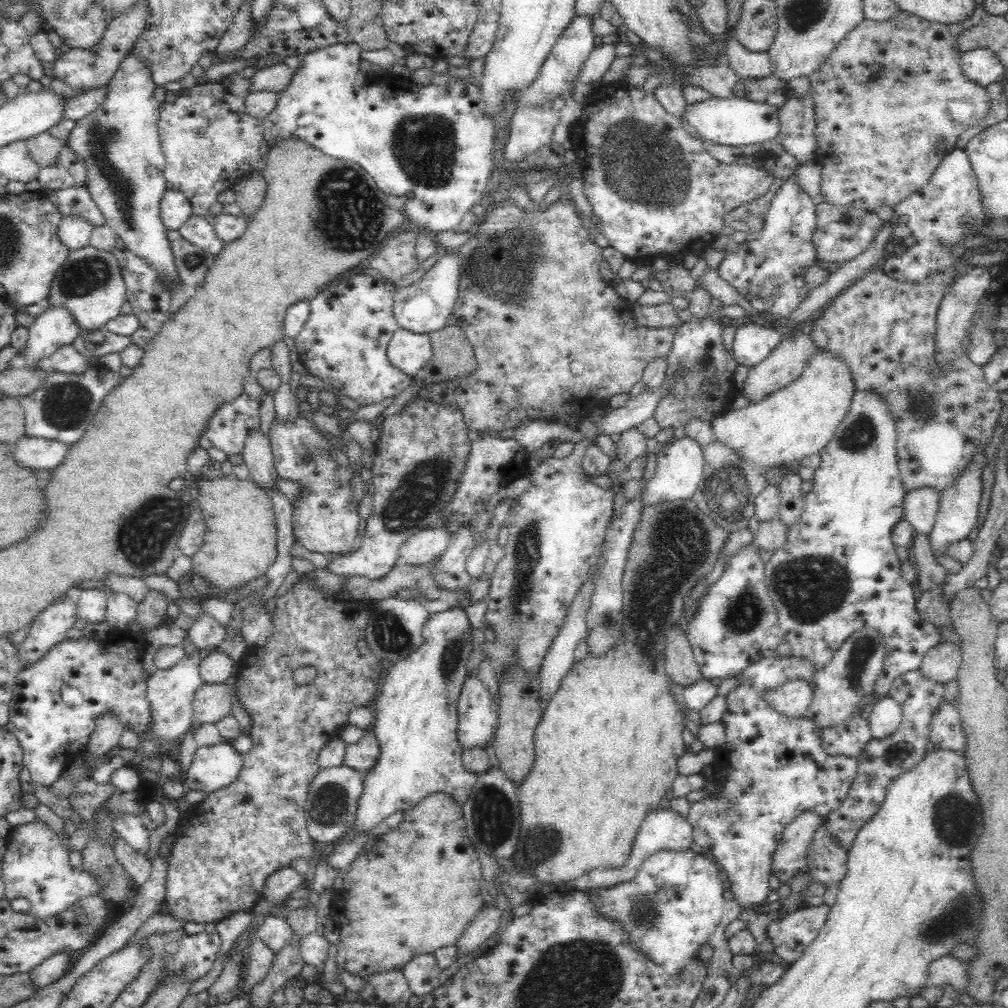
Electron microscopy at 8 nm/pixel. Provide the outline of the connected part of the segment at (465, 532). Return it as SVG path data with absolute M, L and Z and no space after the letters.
M466 523L451 534L449 548L434 564L435 583L443 592L460 590L474 579L468 575L465 563L474 548L474 531Z

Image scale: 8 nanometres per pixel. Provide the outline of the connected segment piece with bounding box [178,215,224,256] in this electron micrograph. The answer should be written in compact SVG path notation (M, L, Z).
M191 216L179 229L180 236L216 256L223 247L223 240L215 233L208 218Z

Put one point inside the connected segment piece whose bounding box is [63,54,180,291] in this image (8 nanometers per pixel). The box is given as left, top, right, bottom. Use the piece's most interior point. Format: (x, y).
(118, 144)

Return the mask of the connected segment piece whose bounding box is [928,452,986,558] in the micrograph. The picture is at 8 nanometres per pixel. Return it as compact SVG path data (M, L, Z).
M978 452L976 458L972 460L972 464L968 464L966 472L958 477L958 480L952 486L948 486L946 490L940 492L938 516L932 532L928 536L930 549L932 549L932 555L935 558L947 556L956 542L971 536L972 529L976 524L978 501L980 500L982 488L980 474L984 464L986 464L984 452Z

